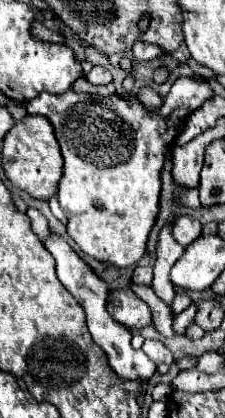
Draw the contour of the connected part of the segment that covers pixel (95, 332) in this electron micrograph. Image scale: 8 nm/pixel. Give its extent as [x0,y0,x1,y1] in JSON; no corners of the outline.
[44,234,154,380]

